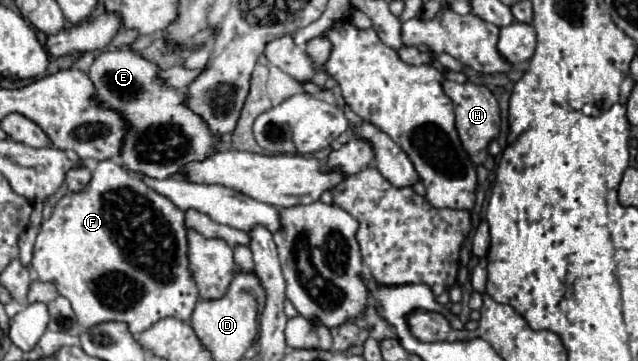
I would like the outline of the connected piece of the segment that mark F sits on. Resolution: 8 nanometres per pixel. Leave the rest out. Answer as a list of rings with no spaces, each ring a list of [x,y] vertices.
[[[102,160],[82,192],[70,192],[54,206],[52,216],[42,222],[36,238],[32,268],[40,282],[52,282],[70,300],[84,328],[102,322],[124,322],[130,334],[138,336],[166,316],[190,320],[198,302],[198,288],[188,270],[188,238],[182,210],[114,160]]]

